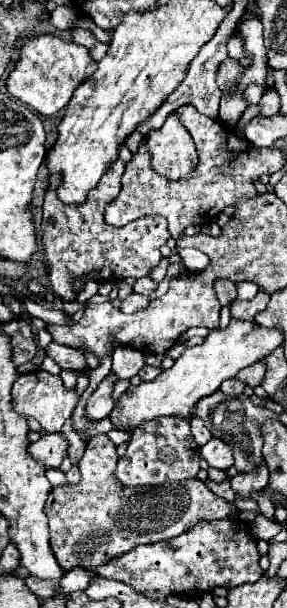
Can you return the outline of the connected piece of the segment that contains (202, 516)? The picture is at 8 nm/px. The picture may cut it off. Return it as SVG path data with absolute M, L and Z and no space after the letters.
M106 434L94 436L80 462L80 484L54 488L44 504L44 514L50 520L50 548L66 572L76 566L96 570L138 544L168 540L190 530L198 520L220 520L236 512L232 502L212 494L198 478L154 488L126 488L114 476L116 462L118 454L112 440Z

